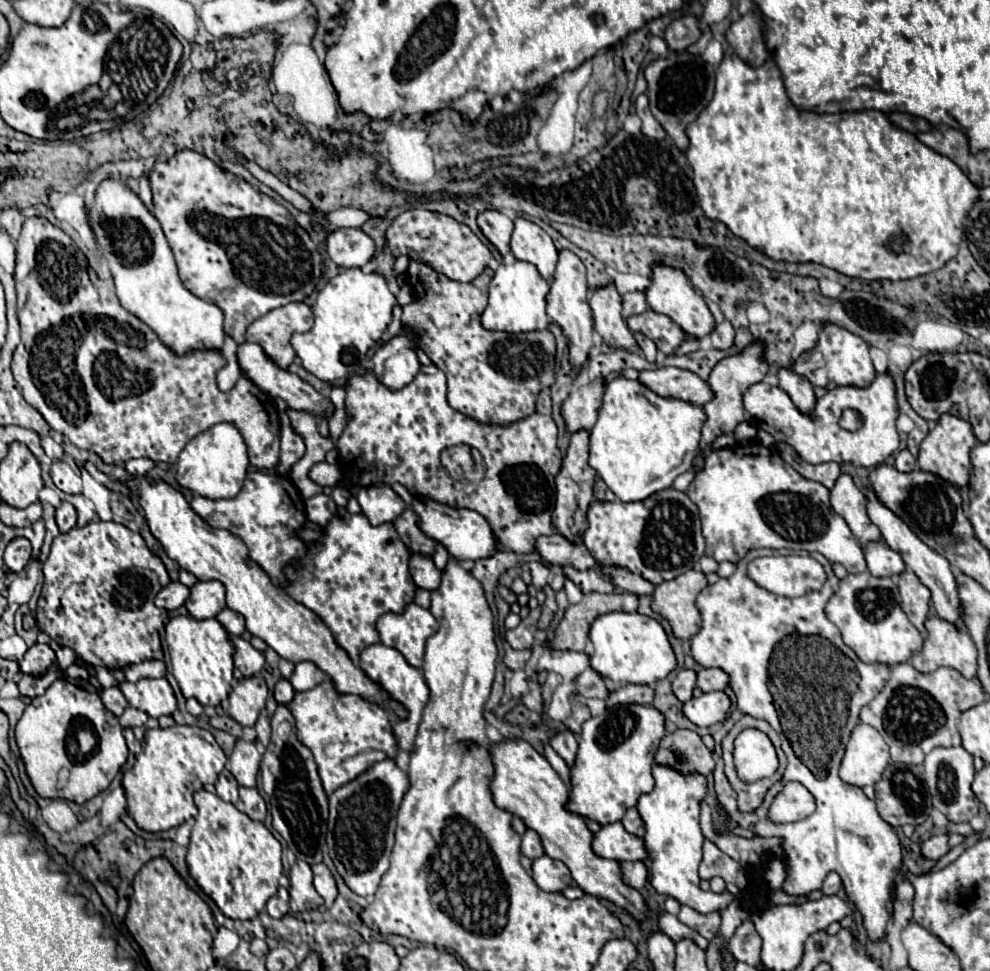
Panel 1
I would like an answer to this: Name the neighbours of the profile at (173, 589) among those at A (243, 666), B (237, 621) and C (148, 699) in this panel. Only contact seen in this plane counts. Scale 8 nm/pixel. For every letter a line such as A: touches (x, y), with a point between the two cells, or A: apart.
A: apart
B: apart
C: apart

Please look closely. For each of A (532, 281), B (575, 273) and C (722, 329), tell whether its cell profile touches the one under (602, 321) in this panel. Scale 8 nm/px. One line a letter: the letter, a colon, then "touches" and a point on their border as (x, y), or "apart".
A: apart
B: touches (591, 313)
C: apart

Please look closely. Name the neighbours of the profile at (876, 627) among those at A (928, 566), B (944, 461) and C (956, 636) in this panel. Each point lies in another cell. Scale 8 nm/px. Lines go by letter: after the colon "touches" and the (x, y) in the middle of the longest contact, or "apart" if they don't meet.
A: apart
B: apart
C: touches (917, 650)

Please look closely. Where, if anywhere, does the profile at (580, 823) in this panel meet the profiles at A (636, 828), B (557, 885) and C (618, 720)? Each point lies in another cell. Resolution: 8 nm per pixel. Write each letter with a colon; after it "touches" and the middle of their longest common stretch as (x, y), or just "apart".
A: apart
B: touches (562, 863)
C: touches (573, 811)

